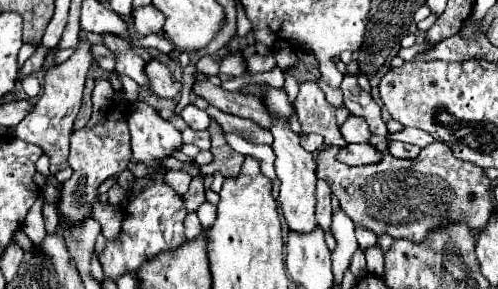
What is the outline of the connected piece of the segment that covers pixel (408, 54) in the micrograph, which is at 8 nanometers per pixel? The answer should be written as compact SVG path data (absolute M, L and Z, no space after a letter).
M416 43L416 45L408 47L408 49L400 47L400 51L398 51L398 57L402 57L404 61L412 61L416 53L420 53L420 51L430 51L430 49L432 49L432 47L426 47L426 43Z

